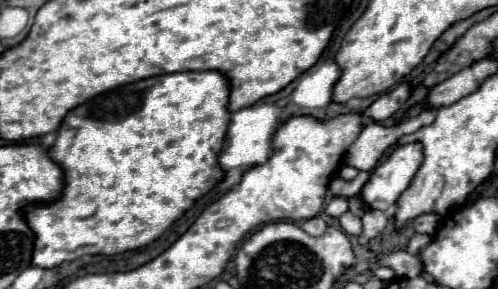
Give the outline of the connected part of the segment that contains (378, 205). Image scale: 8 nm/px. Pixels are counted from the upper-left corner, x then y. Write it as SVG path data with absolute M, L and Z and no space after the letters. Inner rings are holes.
M418 142L404 144L404 146L396 148L384 164L380 164L378 168L372 170L370 180L368 180L368 182L364 184L364 188L362 188L362 200L364 200L370 208L376 208L376 210L388 210L390 206L394 206L396 200L398 200L398 196L408 188L408 184L412 182L414 174L418 172L418 168L420 168L420 164L422 164L422 158L424 158L424 154L422 154L422 144L418 144Z

